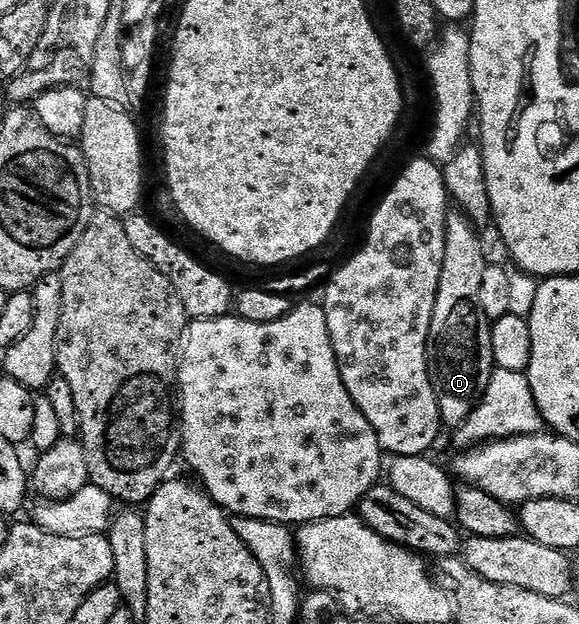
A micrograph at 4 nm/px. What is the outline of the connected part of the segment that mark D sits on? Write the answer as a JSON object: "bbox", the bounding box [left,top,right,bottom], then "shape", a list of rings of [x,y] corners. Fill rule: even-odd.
{"bbox":[428,212,496,428],"shape":[[[459,212],[449,213],[446,220],[446,252],[442,256],[442,276],[438,276],[438,296],[434,300],[434,316],[430,320],[430,332],[428,333],[428,375],[430,376],[430,384],[434,388],[434,396],[438,400],[438,412],[440,413],[441,423],[445,427],[452,426],[451,428],[458,428],[474,412],[474,408],[480,403],[482,396],[486,392],[486,388],[490,384],[492,371],[496,369],[494,348],[490,344],[492,323],[488,321],[487,316],[482,312],[480,301],[478,300],[478,292],[482,288],[482,276],[490,265],[490,258],[484,255],[484,246],[480,243],[476,234],[478,234],[477,229],[471,222],[464,219],[463,214]]]}

